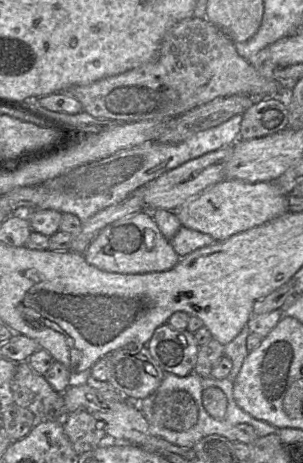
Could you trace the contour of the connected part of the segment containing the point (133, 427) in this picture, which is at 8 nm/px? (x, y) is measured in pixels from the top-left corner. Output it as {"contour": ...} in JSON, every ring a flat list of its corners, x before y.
{"contour":[[127,399,120,403,111,403,106,409,89,413,105,423,106,434,110,440,127,440,135,445,145,446,152,434,148,421,133,405,133,401,136,400,141,399]]}

